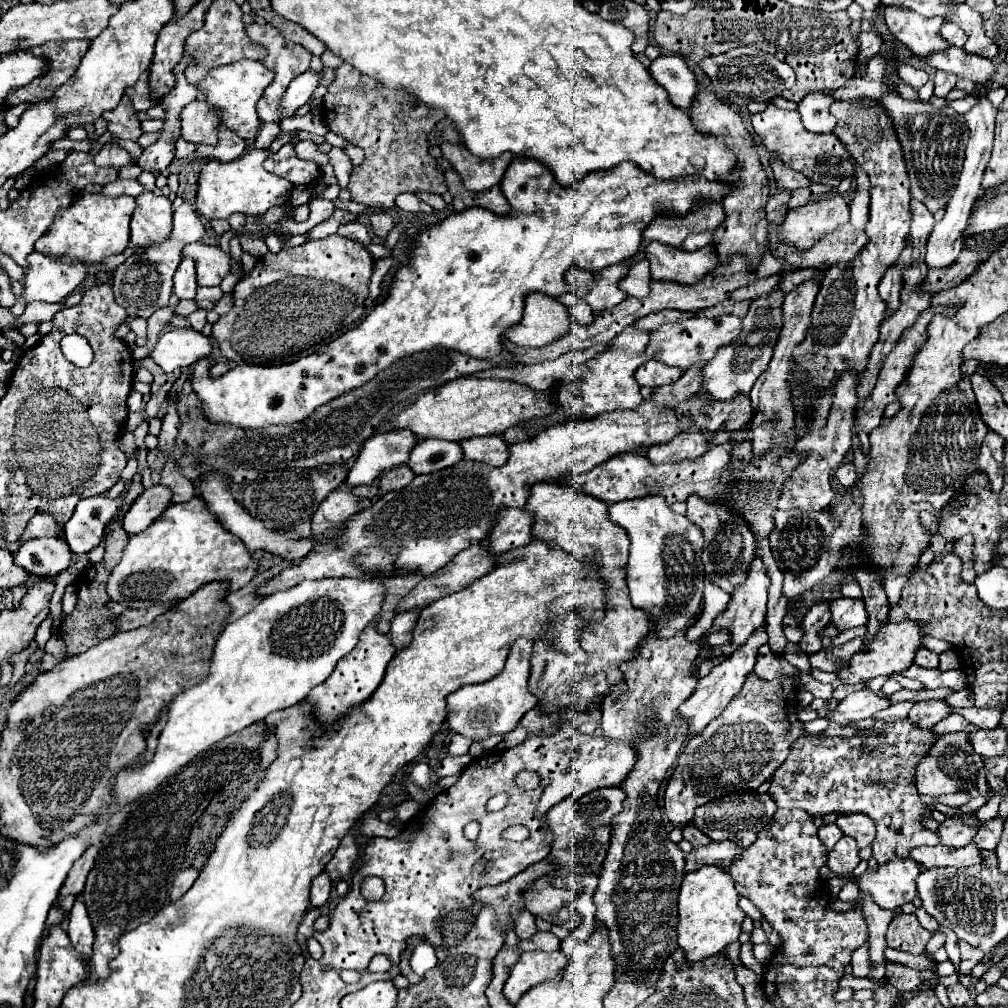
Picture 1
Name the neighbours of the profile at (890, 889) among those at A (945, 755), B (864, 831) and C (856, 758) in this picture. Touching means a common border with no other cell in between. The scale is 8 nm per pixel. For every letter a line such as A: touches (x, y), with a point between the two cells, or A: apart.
A: apart
B: apart
C: touches (894, 859)

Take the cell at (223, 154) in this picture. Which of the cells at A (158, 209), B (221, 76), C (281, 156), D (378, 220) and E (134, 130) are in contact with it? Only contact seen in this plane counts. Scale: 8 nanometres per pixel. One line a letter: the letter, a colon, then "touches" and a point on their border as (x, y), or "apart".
A: apart
B: touches (235, 133)
C: apart
D: apart
E: apart

